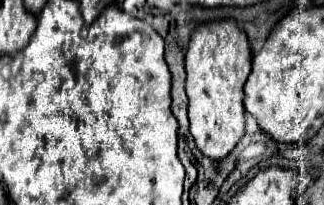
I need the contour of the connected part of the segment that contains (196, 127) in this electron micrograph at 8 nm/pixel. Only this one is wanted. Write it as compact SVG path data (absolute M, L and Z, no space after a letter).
M220 20L202 24L192 32L190 48L186 52L186 94L188 94L188 118L190 134L196 140L196 148L210 160L220 162L226 158L234 146L244 136L244 84L252 70L252 50L246 34L238 28L234 20Z

